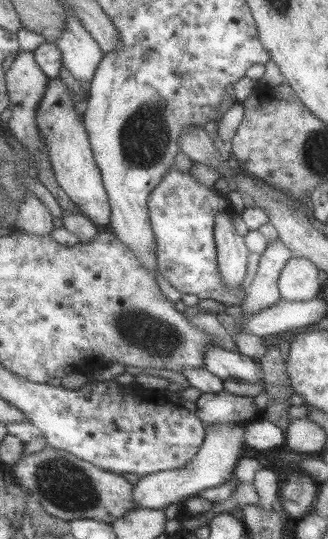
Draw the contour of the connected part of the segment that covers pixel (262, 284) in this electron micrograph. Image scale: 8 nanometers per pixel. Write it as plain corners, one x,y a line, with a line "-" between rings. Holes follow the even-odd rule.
280,240
267,242
264,251
259,255
253,281
245,289
244,301
232,311
234,323
229,330
232,337
242,333
246,335
244,325
241,325
245,317
280,301
281,297
277,288
278,274
290,256
290,250
-
240,308
243,311
235,313
235,310

